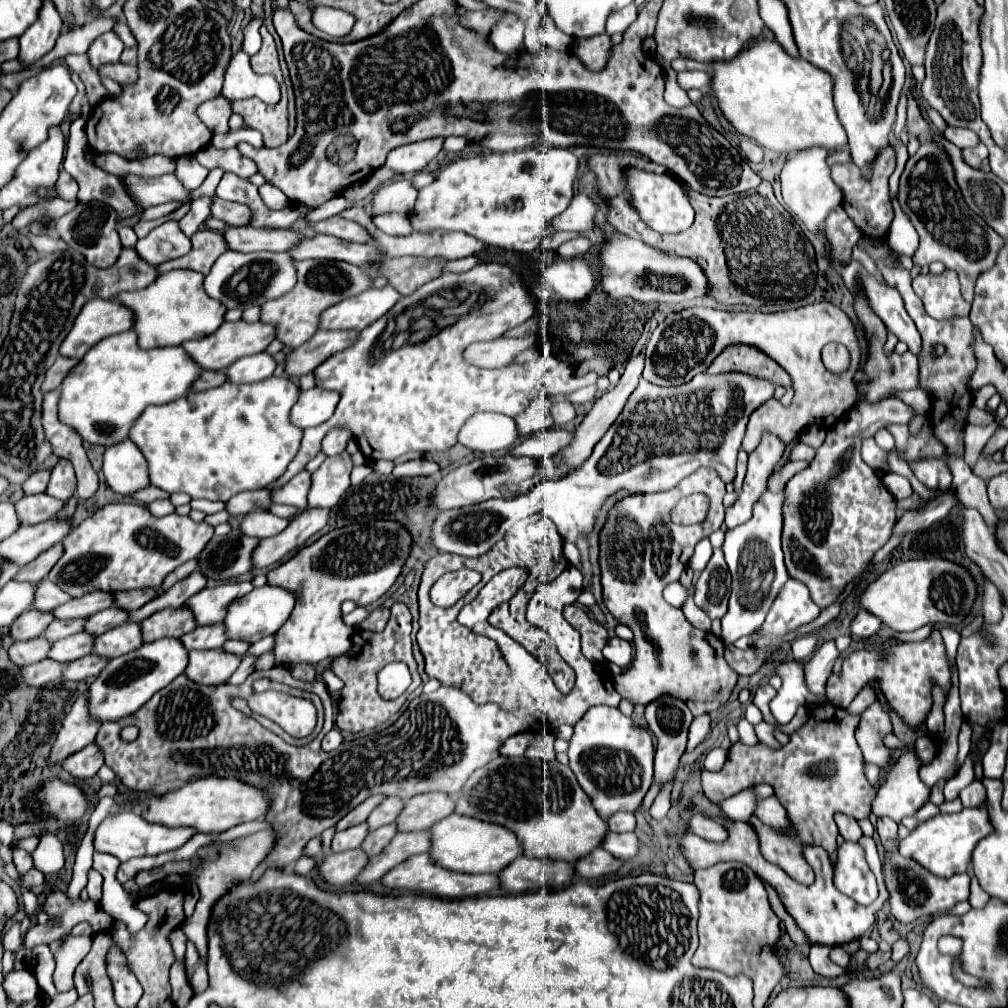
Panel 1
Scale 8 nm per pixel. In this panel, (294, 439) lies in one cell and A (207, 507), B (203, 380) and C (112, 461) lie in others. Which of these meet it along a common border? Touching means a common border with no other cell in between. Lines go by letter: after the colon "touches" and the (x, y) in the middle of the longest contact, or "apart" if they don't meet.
A: touches (209, 499)
B: touches (208, 389)
C: touches (143, 457)

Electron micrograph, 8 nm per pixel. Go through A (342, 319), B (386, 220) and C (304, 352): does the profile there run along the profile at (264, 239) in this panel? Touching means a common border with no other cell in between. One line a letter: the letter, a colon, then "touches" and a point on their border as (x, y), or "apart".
A: apart
B: apart
C: apart

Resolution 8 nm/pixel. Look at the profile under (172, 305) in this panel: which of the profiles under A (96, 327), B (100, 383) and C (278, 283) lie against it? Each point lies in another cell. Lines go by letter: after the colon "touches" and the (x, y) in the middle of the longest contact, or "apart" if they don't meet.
A: touches (128, 308)
B: touches (152, 347)
C: touches (209, 295)

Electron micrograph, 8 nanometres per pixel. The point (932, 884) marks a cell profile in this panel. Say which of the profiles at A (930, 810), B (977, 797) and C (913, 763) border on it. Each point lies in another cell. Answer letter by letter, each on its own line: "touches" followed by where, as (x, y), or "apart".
A: apart
B: apart
C: touches (889, 817)

